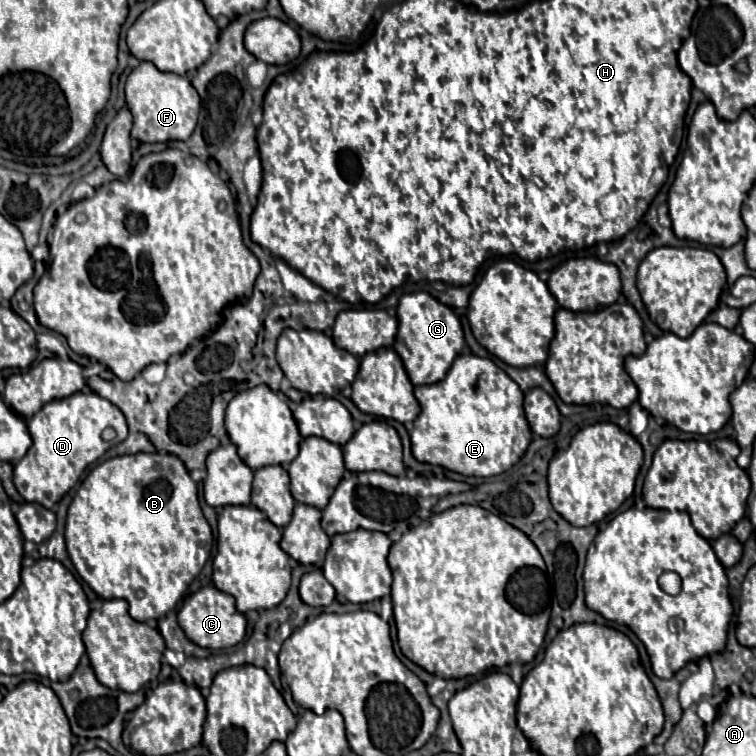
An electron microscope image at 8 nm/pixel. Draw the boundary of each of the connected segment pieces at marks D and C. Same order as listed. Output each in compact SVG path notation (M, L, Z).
M76 392L74 396L44 404L42 410L28 420L32 446L14 466L14 484L22 498L52 508L78 482L84 470L112 446L112 442L102 440L106 426L116 430L116 442L128 436L124 414L96 392Z
M204 586L192 596L188 596L178 612L178 624L186 632L186 636L202 646L202 648L228 648L238 644L244 634L246 634L246 616L236 610L236 600L234 596L214 588L214 586Z

